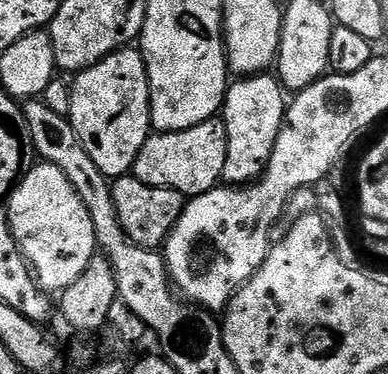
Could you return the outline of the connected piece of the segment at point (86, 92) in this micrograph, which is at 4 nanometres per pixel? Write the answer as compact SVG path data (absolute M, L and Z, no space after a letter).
M136 48L116 50L110 56L106 56L98 64L79 71L71 79L70 112L67 119L72 123L74 132L86 148L86 156L98 164L99 170L110 180L123 178L129 173L138 160L138 152L142 152L142 144L146 144L148 135L153 133L152 117L150 116L150 80L146 72L144 56Z

